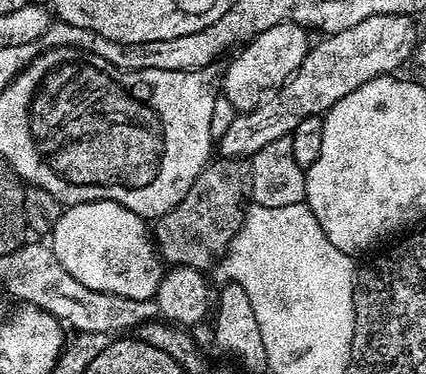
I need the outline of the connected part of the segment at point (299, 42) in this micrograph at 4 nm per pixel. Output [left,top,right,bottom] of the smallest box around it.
[219,23,311,111]

